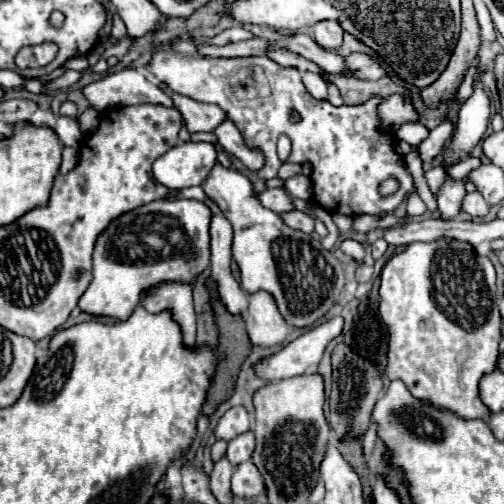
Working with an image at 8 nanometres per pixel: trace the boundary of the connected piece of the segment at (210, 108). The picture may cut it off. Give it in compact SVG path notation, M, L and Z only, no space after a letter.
M160 82L158 86L172 98L174 108L182 114L182 120L188 132L212 132L216 124L220 124L226 118L224 110L216 104L200 104L188 96L176 94L168 88L166 82Z

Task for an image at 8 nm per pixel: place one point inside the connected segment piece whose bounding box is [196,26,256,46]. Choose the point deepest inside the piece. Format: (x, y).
(237, 34)

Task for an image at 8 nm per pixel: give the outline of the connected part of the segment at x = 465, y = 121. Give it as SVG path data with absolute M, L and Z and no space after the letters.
M476 82L474 94L464 104L460 104L454 140L446 156L448 164L464 160L466 154L470 154L470 150L482 140L488 120L490 120L490 100L484 94L482 84Z

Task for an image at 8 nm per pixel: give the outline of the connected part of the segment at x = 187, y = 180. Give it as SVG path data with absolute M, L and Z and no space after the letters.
M184 142L160 156L154 166L154 178L172 188L188 188L202 184L216 164L218 150L210 142Z

